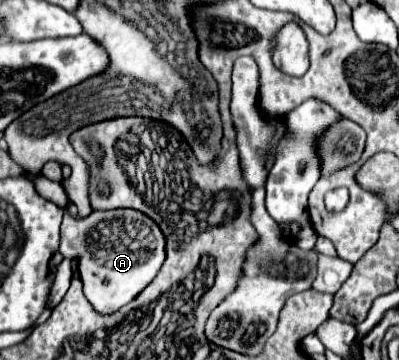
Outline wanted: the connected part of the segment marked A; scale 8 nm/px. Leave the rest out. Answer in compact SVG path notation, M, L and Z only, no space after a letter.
M103 210L75 220L65 212L60 227L59 252L64 258L78 258L83 294L95 310L111 314L129 304L159 272L165 258L165 238L159 226L137 210Z

